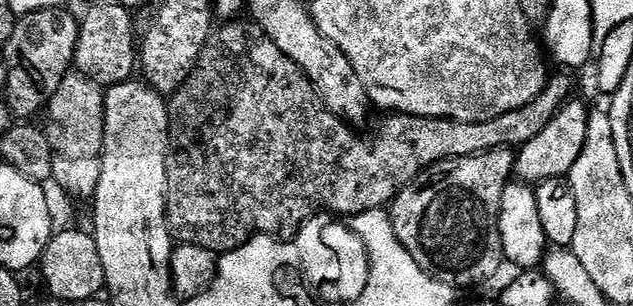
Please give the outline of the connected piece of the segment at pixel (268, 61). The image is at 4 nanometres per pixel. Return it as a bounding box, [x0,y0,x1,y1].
[167,21,573,253]

